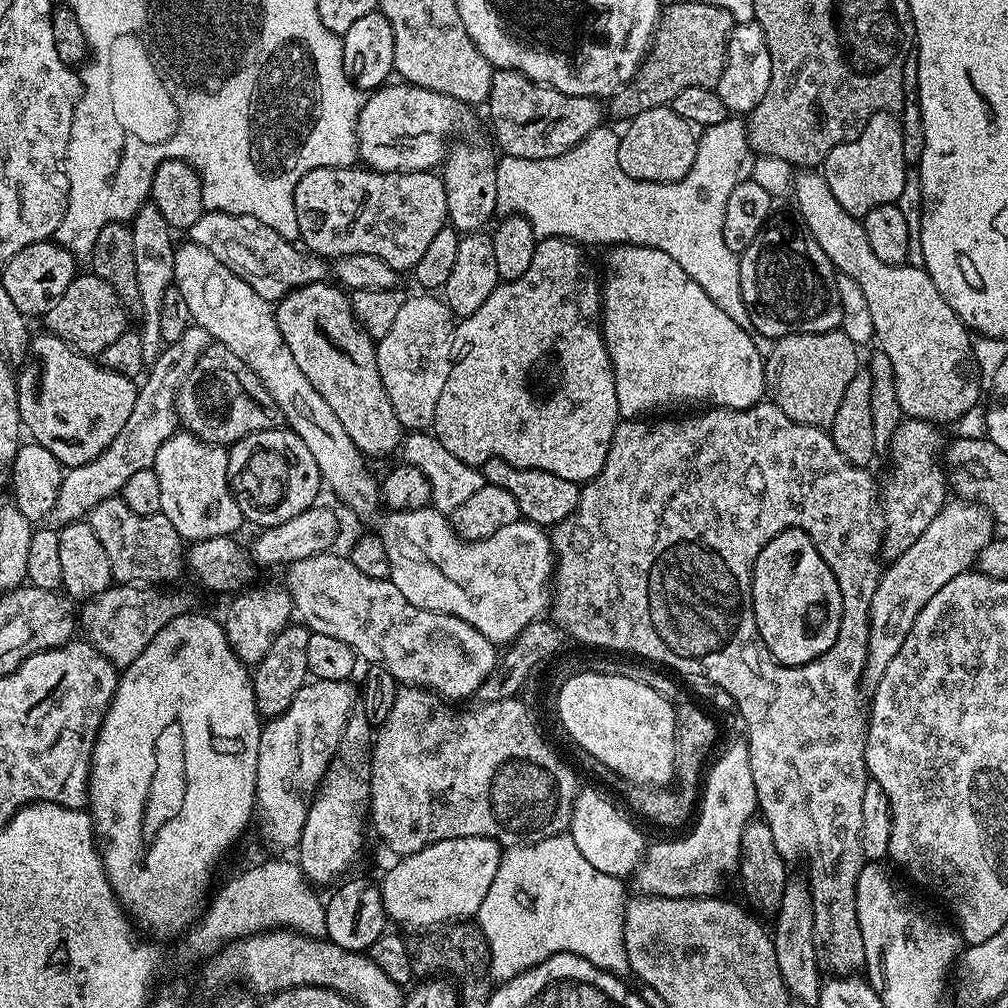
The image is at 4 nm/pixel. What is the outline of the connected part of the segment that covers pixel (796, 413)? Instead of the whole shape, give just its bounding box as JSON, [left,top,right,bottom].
[764,331,862,429]

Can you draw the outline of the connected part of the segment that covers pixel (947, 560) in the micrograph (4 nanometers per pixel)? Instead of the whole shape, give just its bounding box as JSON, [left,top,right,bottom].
[862,499,994,690]

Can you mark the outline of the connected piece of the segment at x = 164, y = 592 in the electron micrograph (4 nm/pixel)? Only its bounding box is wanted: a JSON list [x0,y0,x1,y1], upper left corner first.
[78,584,193,670]

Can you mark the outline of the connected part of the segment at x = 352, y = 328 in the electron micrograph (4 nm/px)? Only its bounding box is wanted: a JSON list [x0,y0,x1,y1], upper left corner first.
[275,282,405,457]

